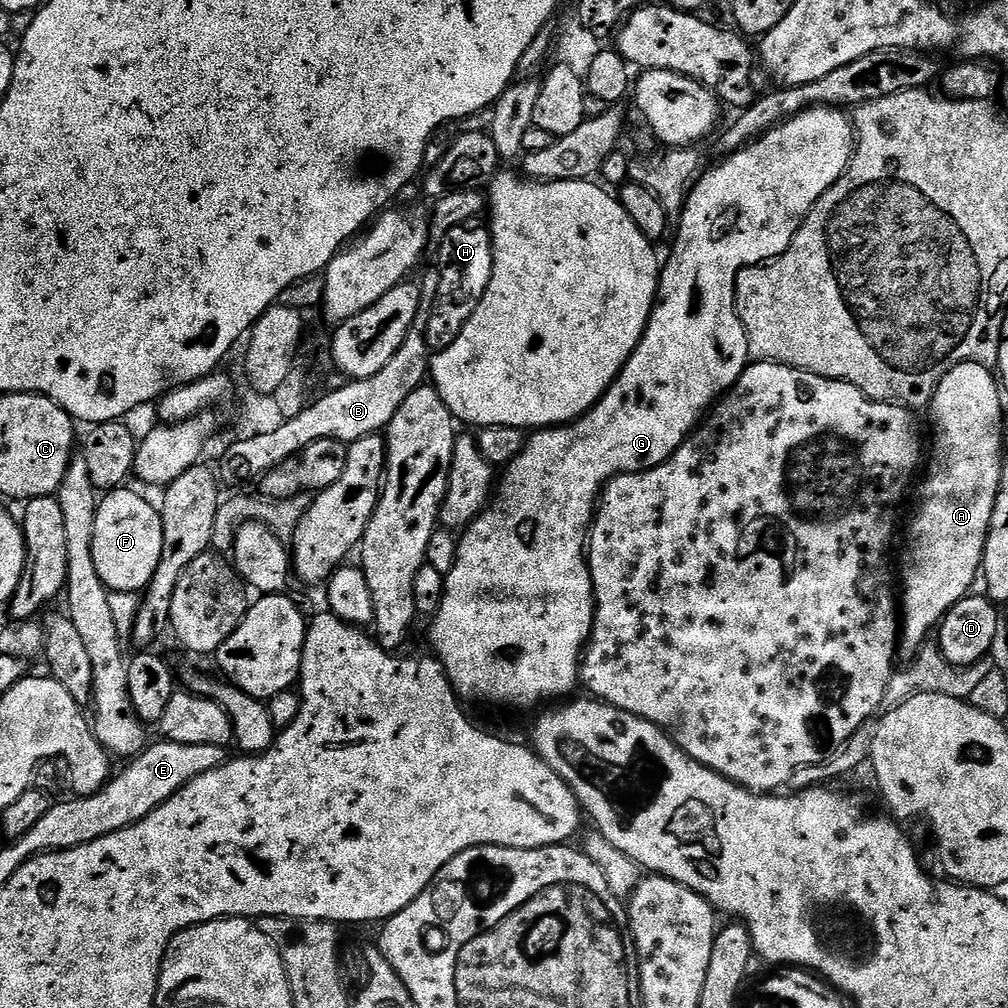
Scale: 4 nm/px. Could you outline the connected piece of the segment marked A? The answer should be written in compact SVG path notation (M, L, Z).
M959 364L944 375L930 405L932 432L936 435L936 441L932 444L932 465L928 468L928 481L920 492L920 505L908 528L908 553L900 564L900 572L898 568L898 580L902 589L900 646L910 656L915 655L927 643L926 638L931 630L933 633L945 614L975 589L972 587L978 584L978 577L982 572L984 547L988 541L1000 479L1006 475L1004 404L1000 401L999 386L1001 387L989 365Z

